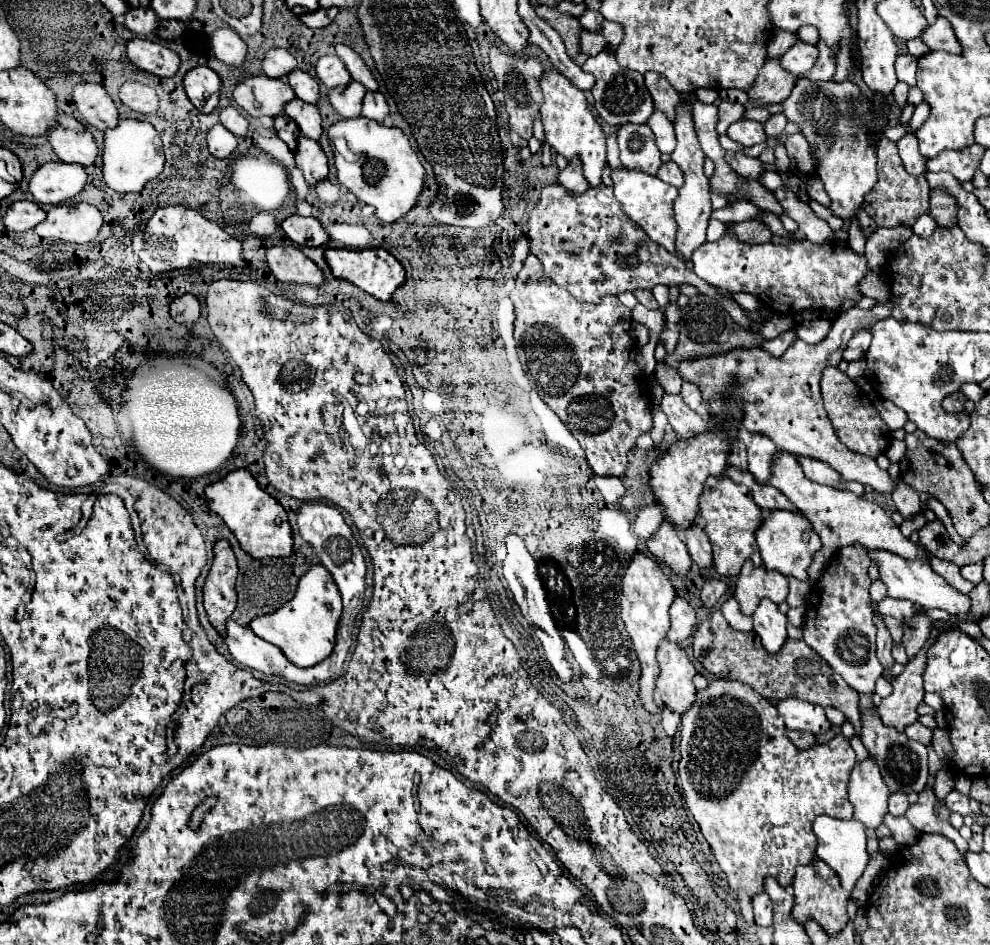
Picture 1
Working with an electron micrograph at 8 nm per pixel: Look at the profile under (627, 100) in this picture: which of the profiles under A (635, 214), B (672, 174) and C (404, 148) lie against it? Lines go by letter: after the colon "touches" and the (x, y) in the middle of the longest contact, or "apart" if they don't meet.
A: apart
B: apart
C: apart

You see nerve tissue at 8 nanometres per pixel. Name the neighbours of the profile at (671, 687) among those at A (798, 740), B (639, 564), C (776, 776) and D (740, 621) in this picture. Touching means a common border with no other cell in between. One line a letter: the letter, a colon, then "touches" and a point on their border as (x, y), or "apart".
A: apart
B: touches (659, 671)
C: touches (692, 703)
D: apart

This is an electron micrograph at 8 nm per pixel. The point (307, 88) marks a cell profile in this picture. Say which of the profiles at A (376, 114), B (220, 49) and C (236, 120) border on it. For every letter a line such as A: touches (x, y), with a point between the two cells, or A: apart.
A: apart
B: apart
C: apart

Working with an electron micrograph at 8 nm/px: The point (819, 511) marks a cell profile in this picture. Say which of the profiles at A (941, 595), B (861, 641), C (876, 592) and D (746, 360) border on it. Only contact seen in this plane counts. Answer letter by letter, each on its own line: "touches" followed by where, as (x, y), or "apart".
A: touches (899, 555)
B: touches (834, 555)
C: apart
D: touches (788, 452)

